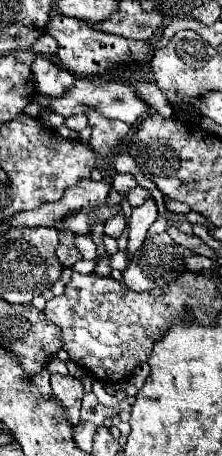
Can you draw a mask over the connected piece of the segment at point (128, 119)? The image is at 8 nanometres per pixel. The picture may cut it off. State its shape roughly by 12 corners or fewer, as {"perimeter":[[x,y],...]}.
{"perimeter":[[79,77],[51,101],[63,117],[97,109],[139,125],[149,105],[117,81]]}

